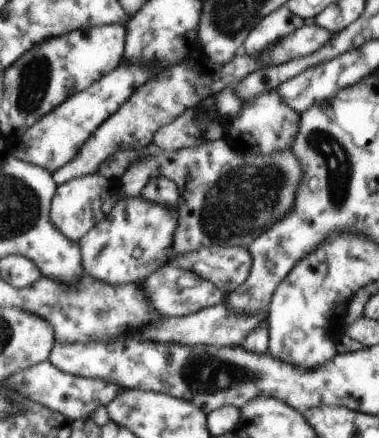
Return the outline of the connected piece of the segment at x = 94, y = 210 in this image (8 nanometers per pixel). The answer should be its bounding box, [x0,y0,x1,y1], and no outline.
[50,175,118,242]

